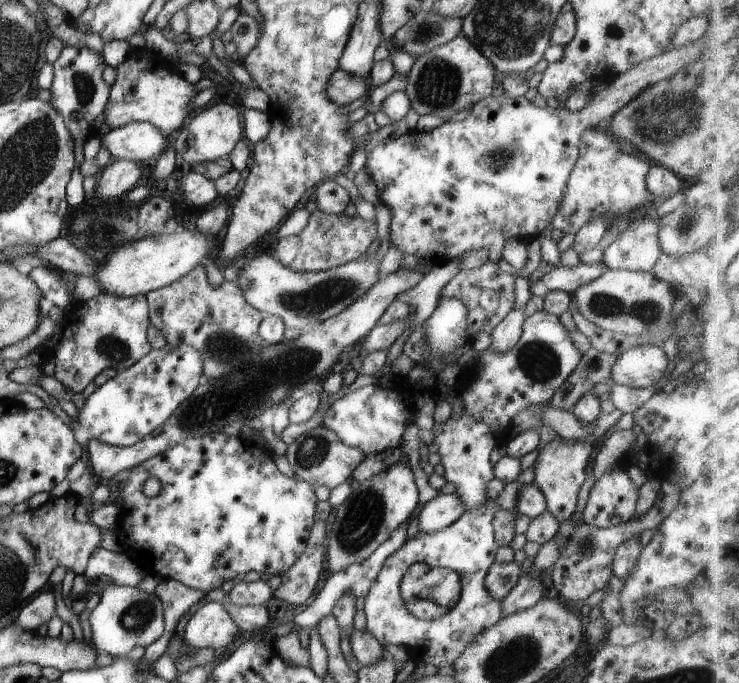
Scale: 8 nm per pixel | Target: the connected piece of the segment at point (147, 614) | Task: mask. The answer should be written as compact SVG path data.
M113 585L99 593L99 601L88 617L91 642L101 653L125 657L134 646L145 649L163 634L162 604L154 593L144 593L135 587Z

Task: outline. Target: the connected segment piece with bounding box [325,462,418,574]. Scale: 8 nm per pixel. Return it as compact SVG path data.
M408 462L391 463L381 472L353 485L350 494L334 513L336 517L326 537L325 568L333 574L351 563L366 559L379 544L389 538L399 523L407 519L417 504L417 488Z

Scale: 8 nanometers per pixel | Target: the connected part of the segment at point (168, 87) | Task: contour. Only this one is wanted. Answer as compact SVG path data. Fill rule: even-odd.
M145 46L130 47L127 57L113 68L116 72L115 79L110 86L108 99L102 110L104 118L98 124L103 124L109 129L116 129L133 121L145 121L167 136L173 130L179 130L195 114L192 109L188 108L190 98L196 93L193 90L193 84L182 78L178 70L172 69L167 60L158 62L152 59L151 53Z

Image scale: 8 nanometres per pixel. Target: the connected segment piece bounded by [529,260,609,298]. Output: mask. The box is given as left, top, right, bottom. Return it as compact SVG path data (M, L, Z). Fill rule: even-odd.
M602 260L590 264L579 262L572 267L564 267L560 264L545 272L537 282L530 284L529 292L533 296L541 298L552 290L571 294L575 289L601 276L607 269L609 268L603 264Z

